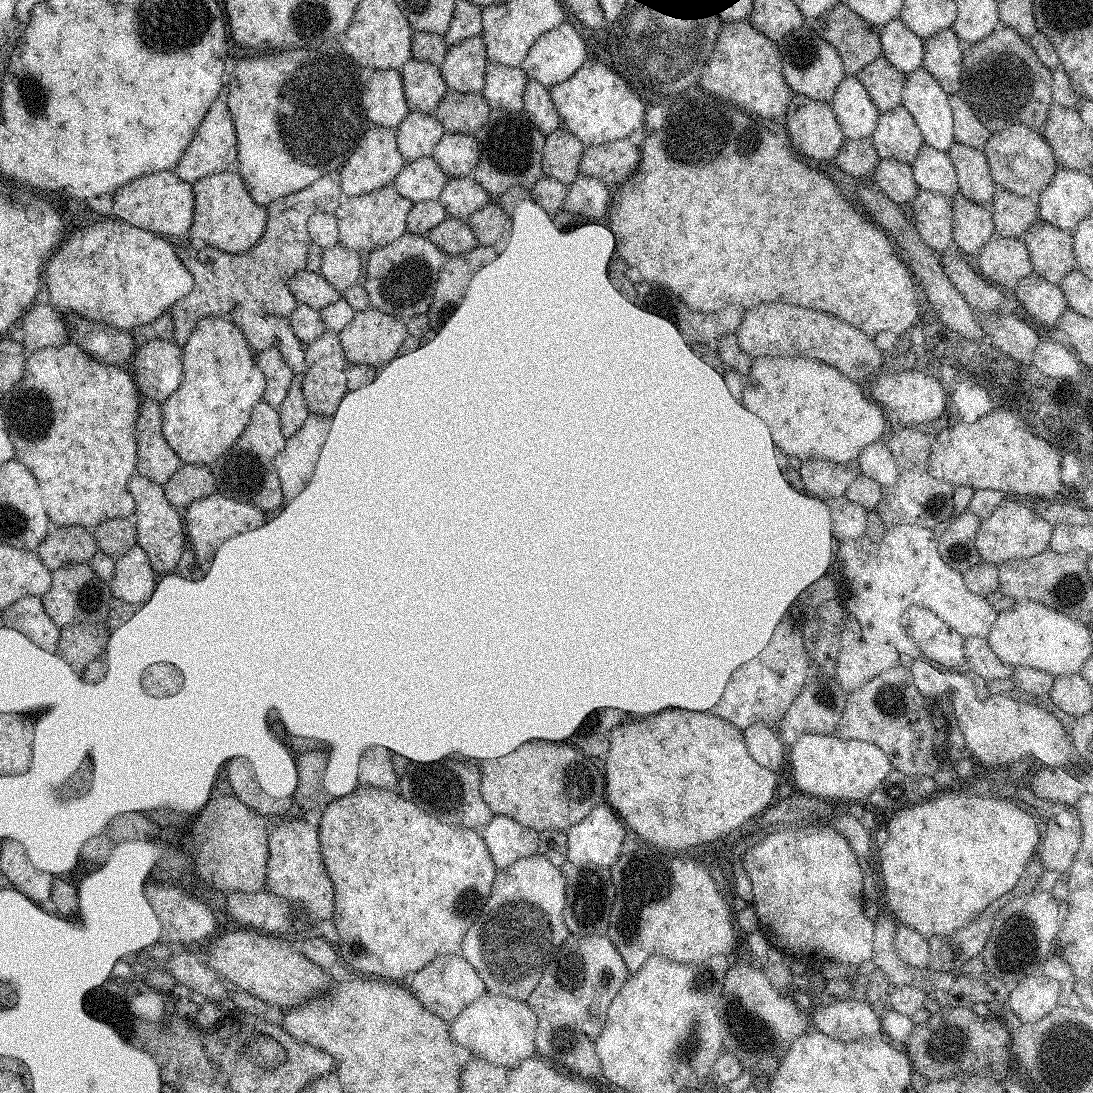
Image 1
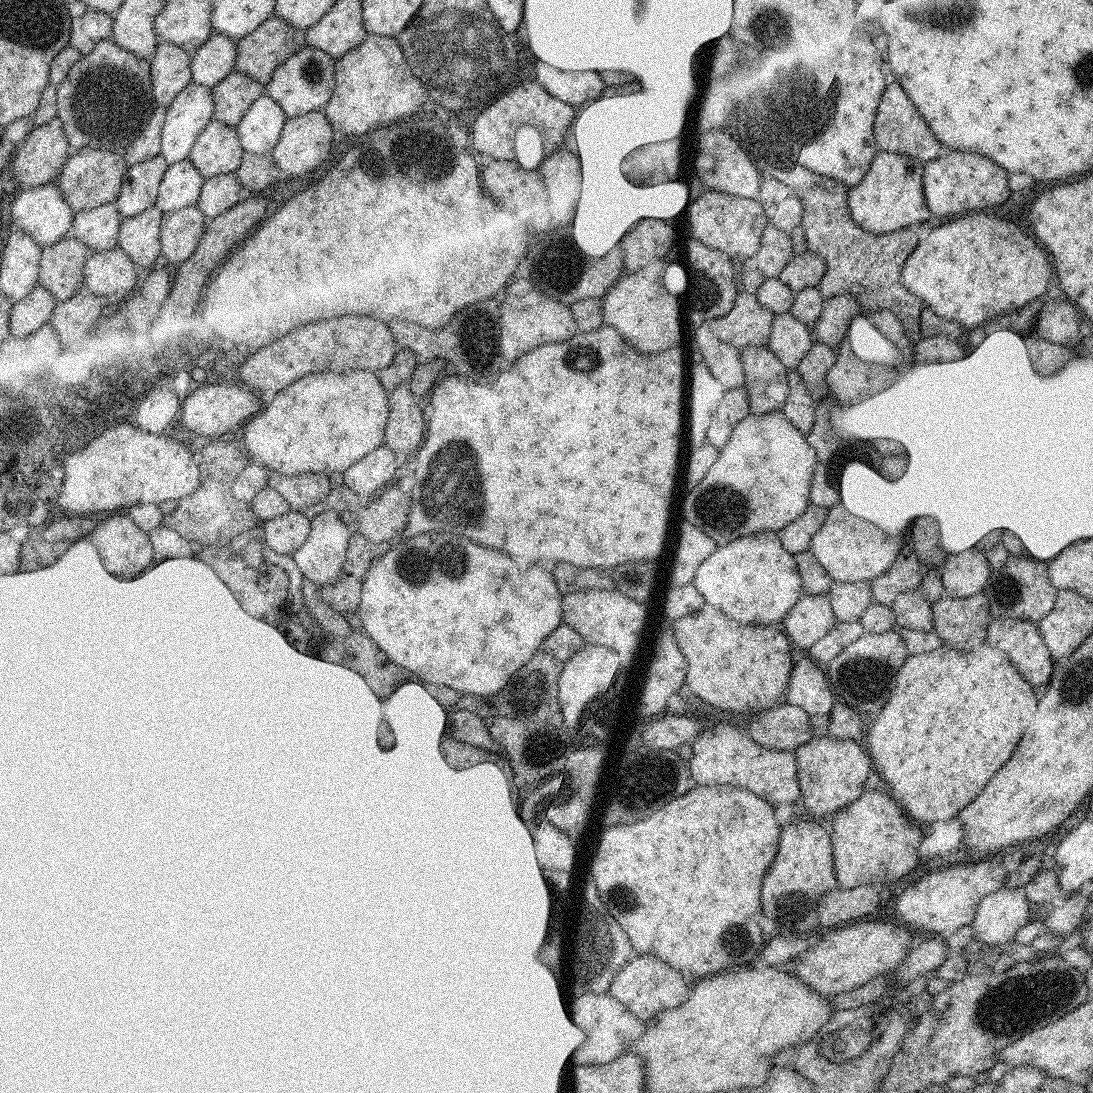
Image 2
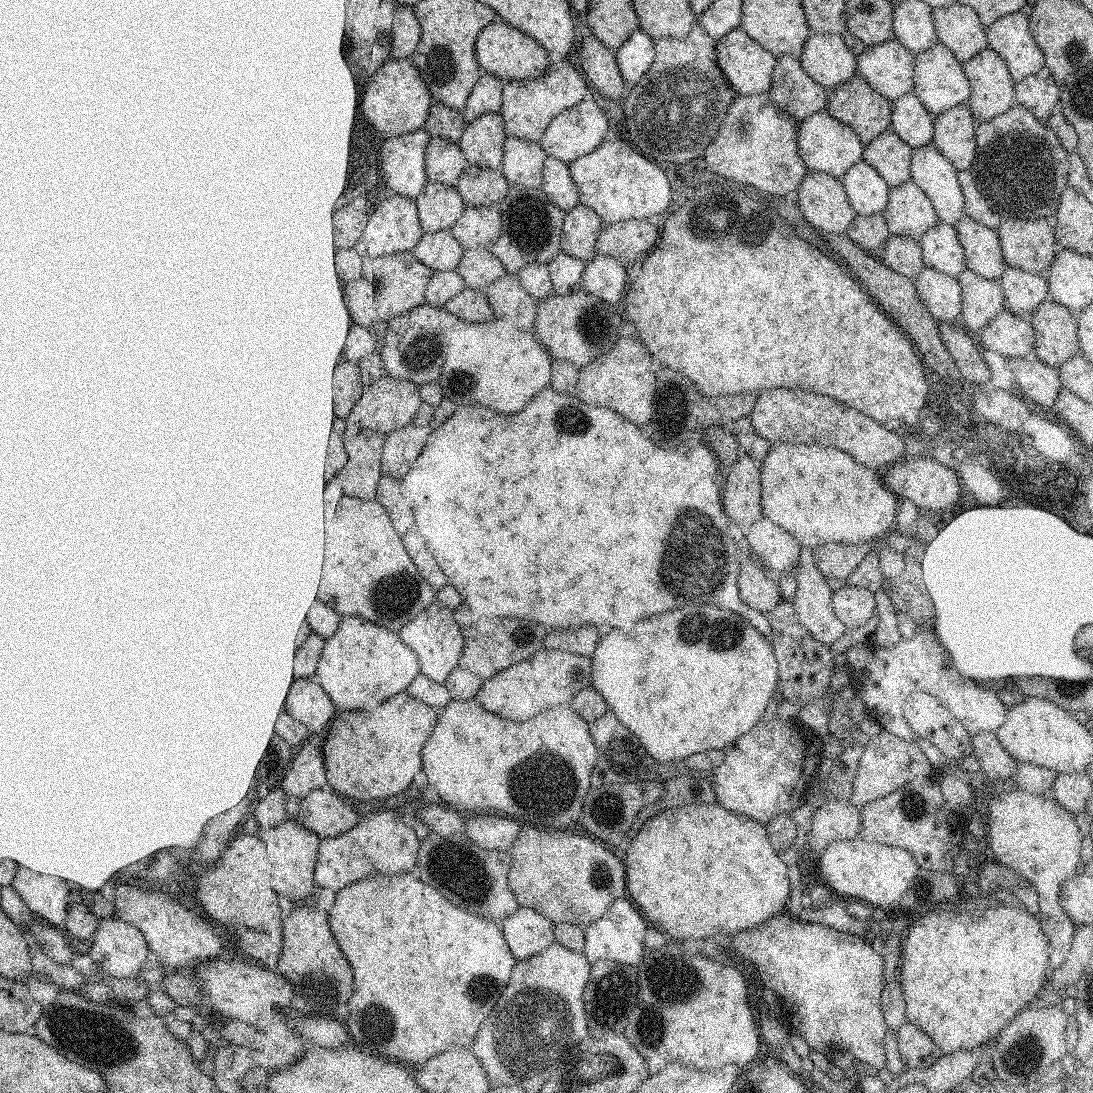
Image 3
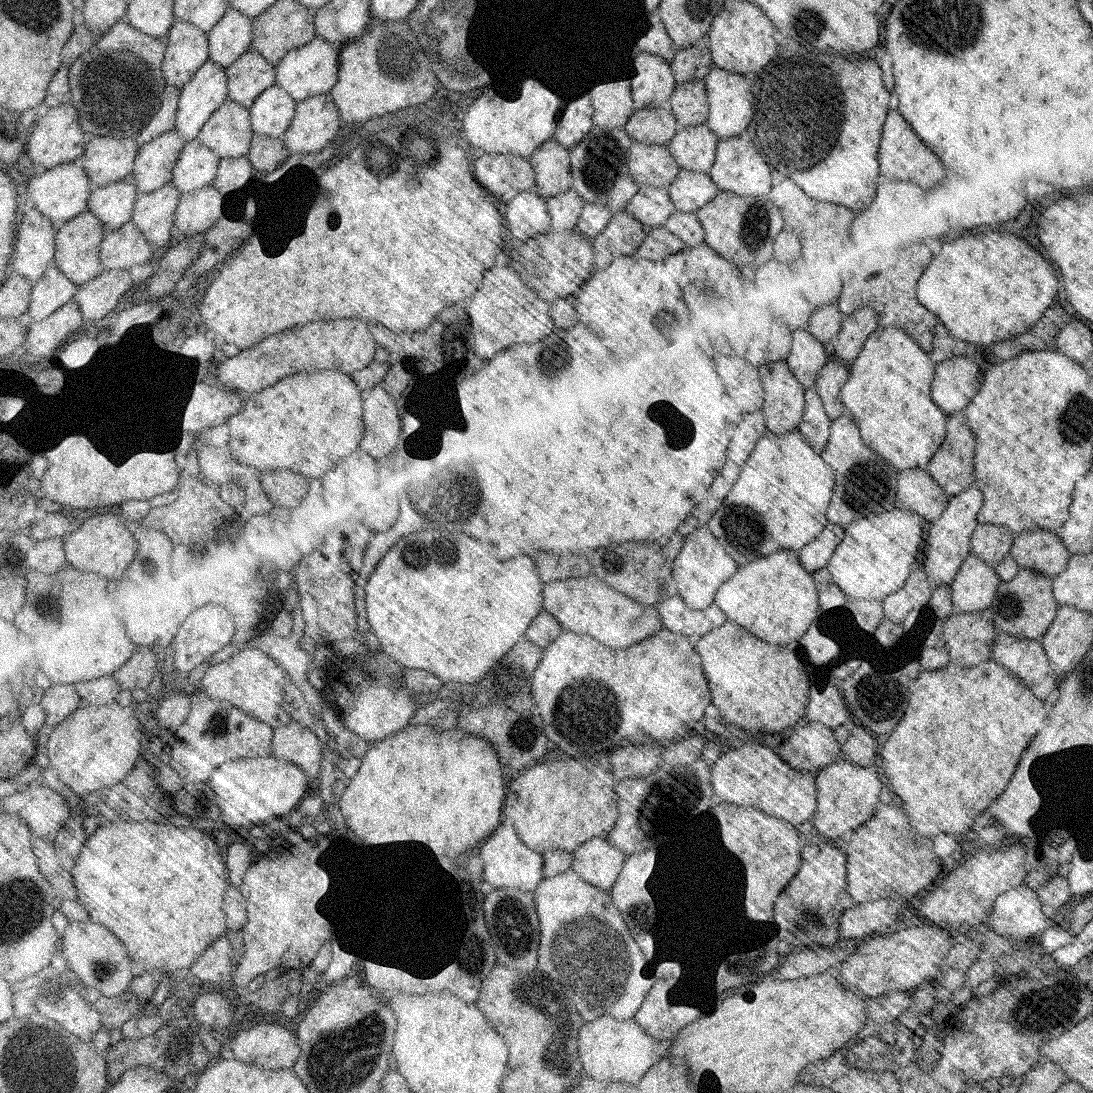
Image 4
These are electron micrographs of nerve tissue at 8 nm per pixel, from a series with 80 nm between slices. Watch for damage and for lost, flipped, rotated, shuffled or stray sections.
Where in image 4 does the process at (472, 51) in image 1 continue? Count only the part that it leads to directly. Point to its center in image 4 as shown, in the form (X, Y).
(652, 82)

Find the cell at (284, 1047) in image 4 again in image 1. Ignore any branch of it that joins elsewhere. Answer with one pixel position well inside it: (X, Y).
(845, 1019)

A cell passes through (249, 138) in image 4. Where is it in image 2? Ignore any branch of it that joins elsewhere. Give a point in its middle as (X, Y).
(218, 152)

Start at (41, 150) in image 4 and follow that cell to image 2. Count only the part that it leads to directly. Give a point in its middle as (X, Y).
(39, 163)

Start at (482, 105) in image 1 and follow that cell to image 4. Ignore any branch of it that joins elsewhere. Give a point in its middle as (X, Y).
(655, 127)

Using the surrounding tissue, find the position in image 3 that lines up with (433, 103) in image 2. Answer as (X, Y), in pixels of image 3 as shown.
(708, 161)

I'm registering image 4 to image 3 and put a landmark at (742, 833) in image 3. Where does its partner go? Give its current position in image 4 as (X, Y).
(388, 751)

